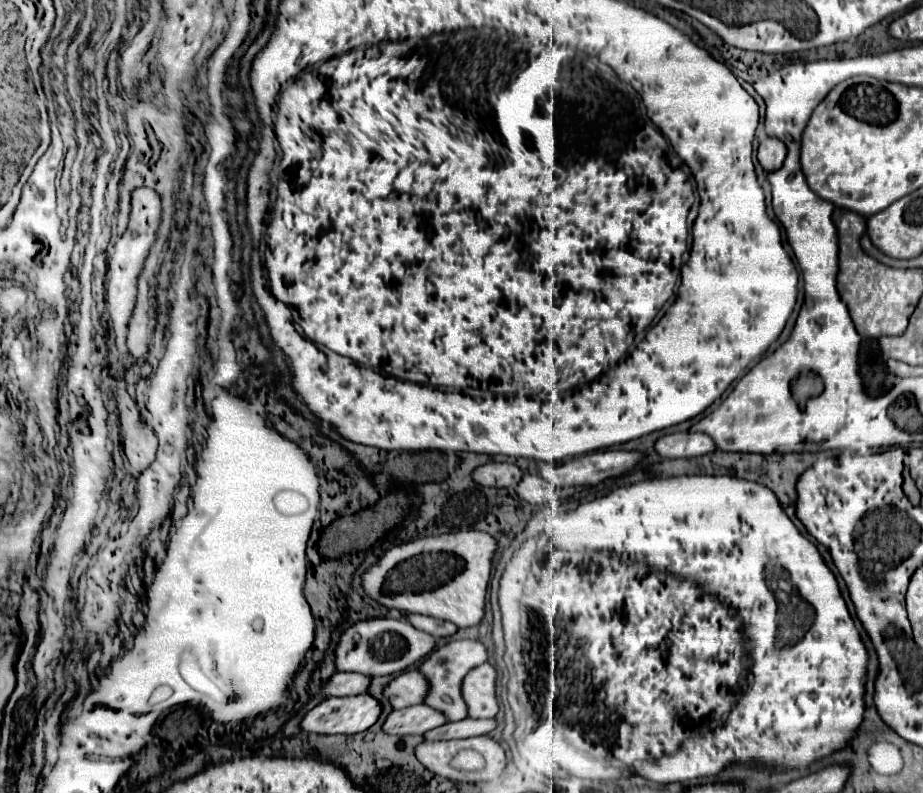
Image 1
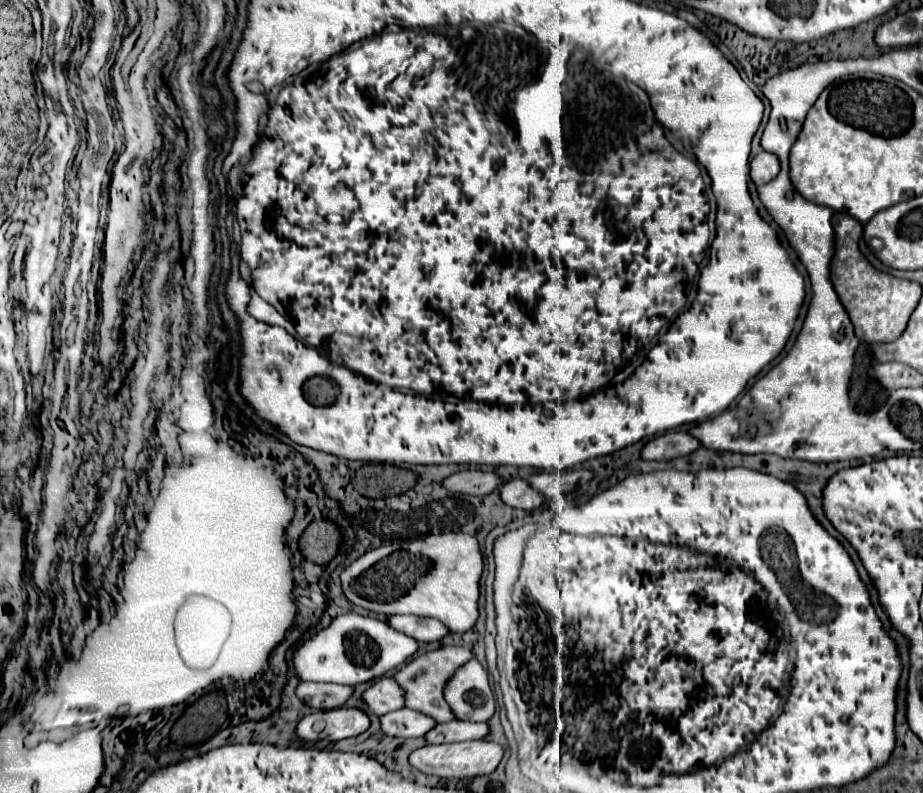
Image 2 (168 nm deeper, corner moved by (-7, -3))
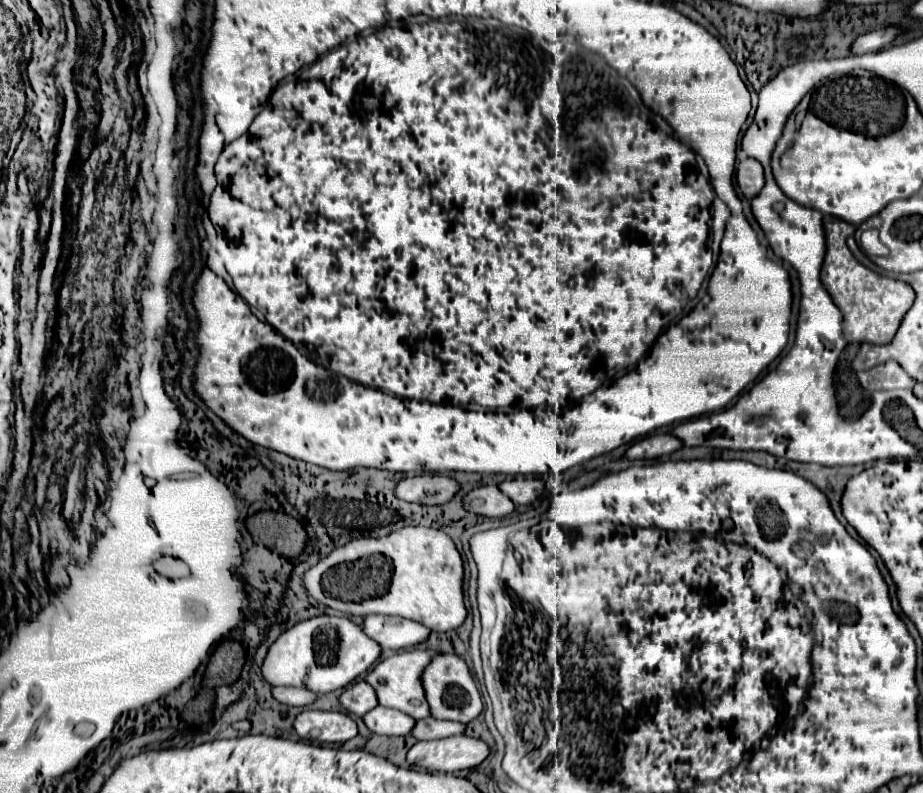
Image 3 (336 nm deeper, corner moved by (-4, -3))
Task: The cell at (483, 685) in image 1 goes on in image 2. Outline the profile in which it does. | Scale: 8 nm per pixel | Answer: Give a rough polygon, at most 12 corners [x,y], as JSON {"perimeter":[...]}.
{"perimeter":[[471,660],[445,688],[459,720],[487,722],[495,696]]}

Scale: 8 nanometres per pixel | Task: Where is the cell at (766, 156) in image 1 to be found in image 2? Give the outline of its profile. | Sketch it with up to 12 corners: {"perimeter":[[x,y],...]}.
{"perimeter":[[759,152],[751,162],[755,186],[771,182],[779,174],[779,158]]}

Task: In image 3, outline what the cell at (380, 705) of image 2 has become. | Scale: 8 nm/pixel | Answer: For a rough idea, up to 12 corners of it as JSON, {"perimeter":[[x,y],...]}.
{"perimeter":[[364,680],[338,696],[346,712],[364,716],[378,706],[372,686]]}

